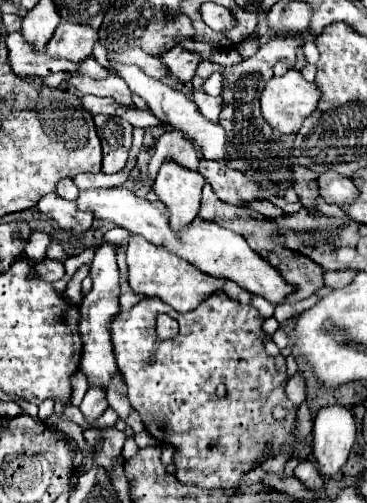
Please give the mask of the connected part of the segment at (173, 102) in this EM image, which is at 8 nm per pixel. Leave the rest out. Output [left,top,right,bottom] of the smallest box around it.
[110,62,226,160]

